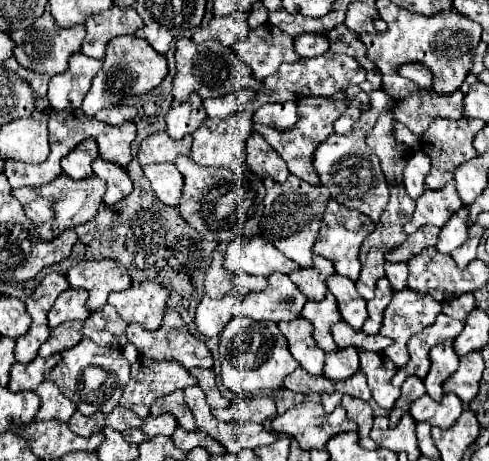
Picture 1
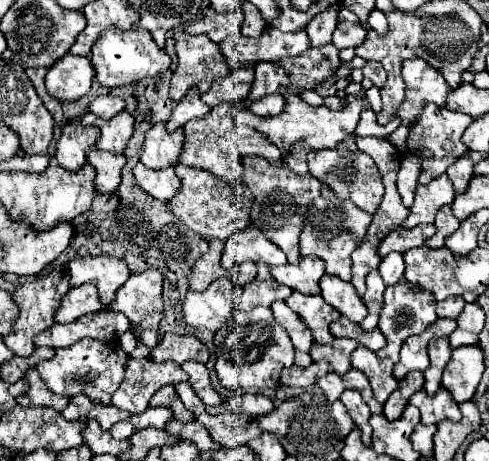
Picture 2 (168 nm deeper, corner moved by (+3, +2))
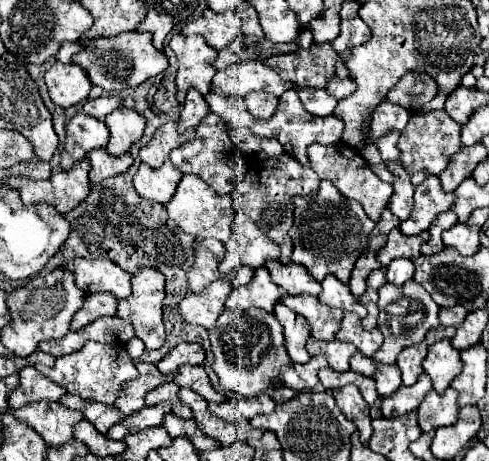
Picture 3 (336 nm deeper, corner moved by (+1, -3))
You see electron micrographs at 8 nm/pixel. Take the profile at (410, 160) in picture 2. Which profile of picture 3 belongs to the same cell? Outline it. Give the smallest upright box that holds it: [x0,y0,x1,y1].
[389,162,413,222]

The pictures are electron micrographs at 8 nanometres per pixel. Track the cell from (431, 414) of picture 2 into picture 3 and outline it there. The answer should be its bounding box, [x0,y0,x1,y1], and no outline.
[419,388,459,432]

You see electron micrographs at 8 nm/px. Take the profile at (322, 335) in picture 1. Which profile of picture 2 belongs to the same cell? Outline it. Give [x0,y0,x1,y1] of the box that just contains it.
[285,291,341,343]

